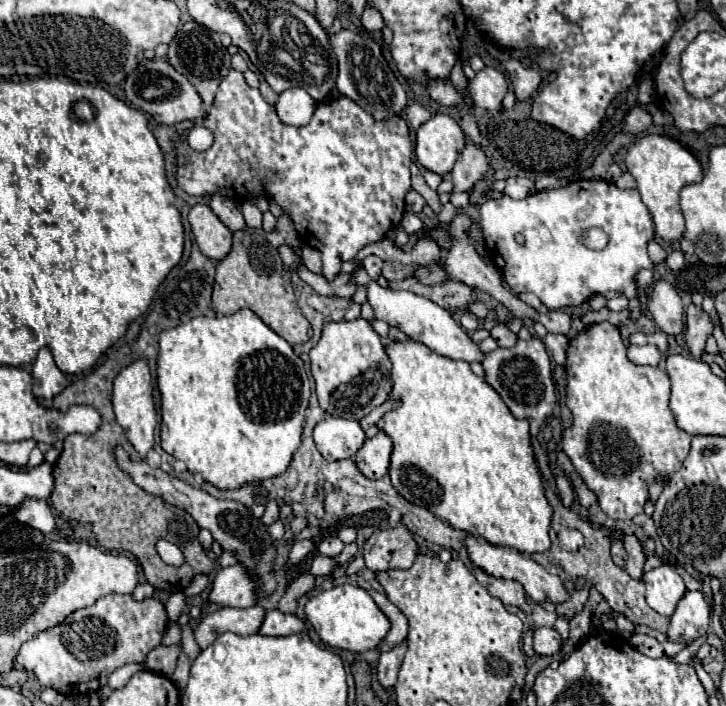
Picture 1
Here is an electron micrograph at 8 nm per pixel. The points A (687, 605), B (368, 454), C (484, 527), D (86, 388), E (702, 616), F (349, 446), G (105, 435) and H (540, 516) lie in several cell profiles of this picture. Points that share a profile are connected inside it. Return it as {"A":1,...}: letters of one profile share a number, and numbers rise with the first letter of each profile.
{"A":1,"B":2,"C":3,"D":4,"E":1,"F":5,"G":4,"H":3}

